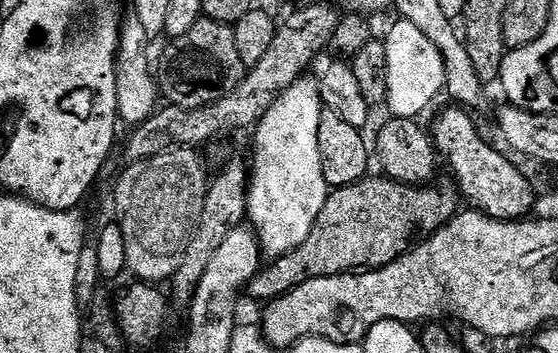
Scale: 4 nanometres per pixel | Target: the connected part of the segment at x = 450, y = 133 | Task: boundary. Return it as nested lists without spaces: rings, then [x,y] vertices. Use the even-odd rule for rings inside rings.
[[[450,106],[435,120],[433,143],[436,153],[447,159],[451,167],[454,183],[472,209],[484,212],[494,220],[520,221],[532,215],[537,191],[527,181],[527,176],[510,160],[510,155],[502,156],[493,145],[487,144],[485,137],[479,133],[477,125],[471,121],[472,113],[459,106]]]

